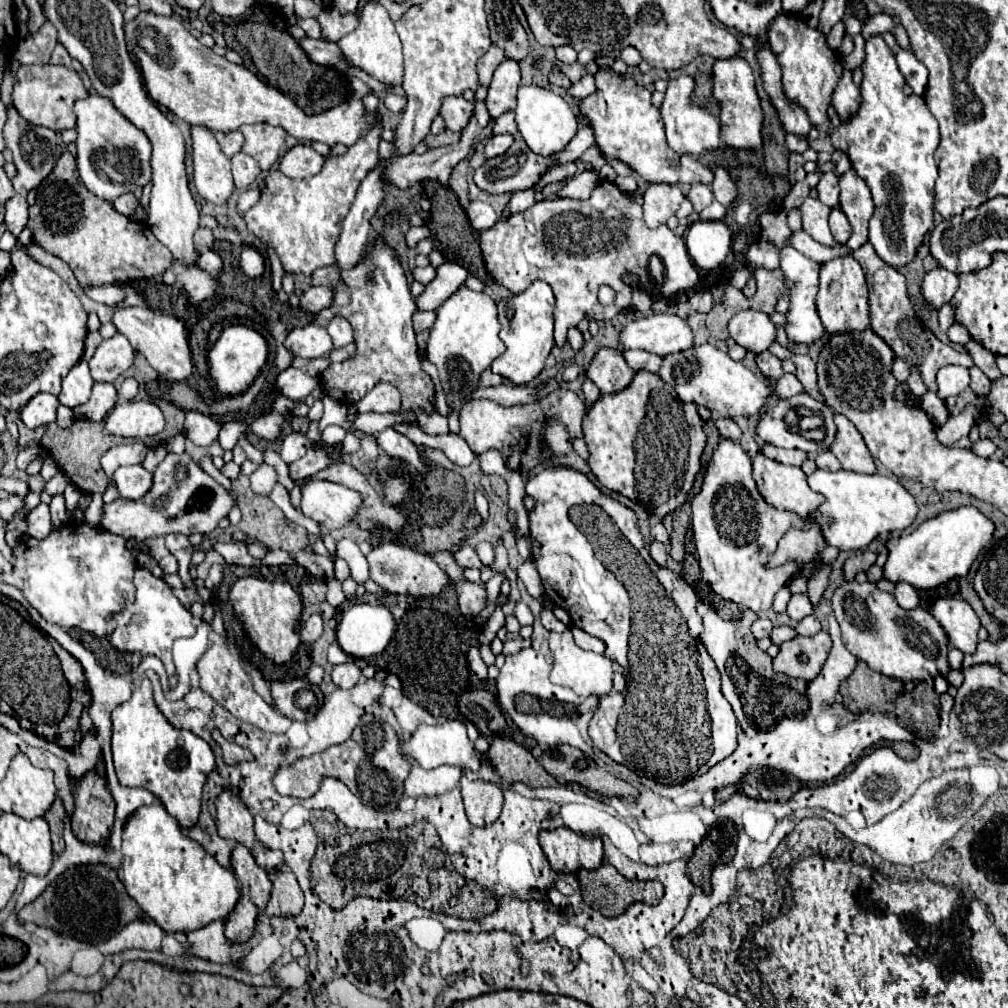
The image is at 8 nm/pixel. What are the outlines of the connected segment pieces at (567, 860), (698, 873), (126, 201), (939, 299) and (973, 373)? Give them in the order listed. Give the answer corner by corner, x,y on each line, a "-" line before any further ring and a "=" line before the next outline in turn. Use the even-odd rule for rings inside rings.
566,826
554,830
540,830
540,846
548,856
552,868
574,872
576,868
598,868
602,864
600,836
584,836
=
720,820
716,826
710,828
710,832
702,840
702,844
696,846
692,858
688,860
686,874
706,894
712,890
710,870
714,868
714,864
730,862
734,858
736,842
738,842
736,826
730,820
=
124,194
124,196
120,196
116,202
114,202
114,208
120,212
120,214
124,214
124,216
130,216
132,212
134,212
134,208
136,208
136,198
134,198
134,194
=
944,268
932,270
922,280
922,296
934,306
940,308
942,304
948,304
958,288
958,274
948,272
=
976,366
968,368
968,372
970,372
970,378
972,378
972,382
970,382
970,388
972,388
972,390
974,390
978,396
988,396
990,380
986,378
986,374
984,374
980,368
976,368

